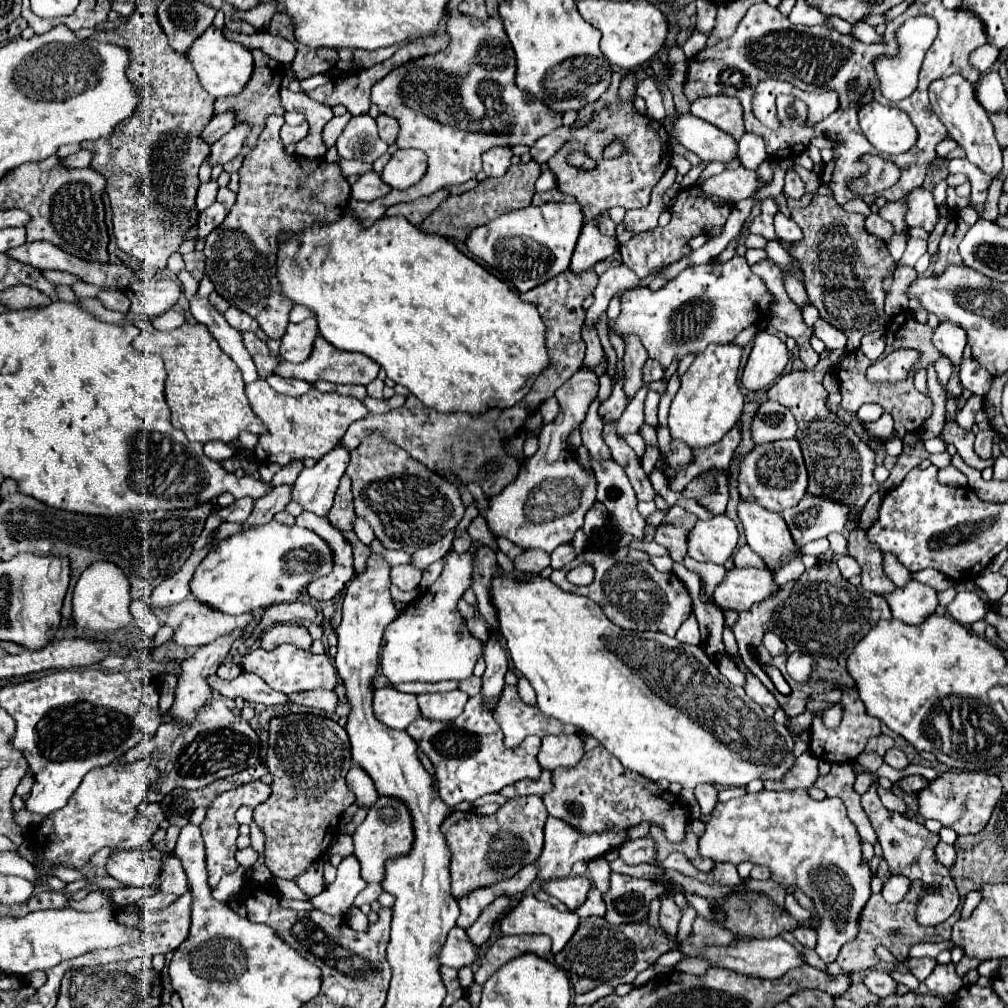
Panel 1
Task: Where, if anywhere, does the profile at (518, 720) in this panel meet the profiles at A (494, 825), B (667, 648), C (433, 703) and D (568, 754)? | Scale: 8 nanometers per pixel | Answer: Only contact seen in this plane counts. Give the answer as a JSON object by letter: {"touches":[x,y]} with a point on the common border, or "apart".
{"A":"apart","B":{"touches":[563,722]},"C":"apart","D":{"touches":[562,733]}}

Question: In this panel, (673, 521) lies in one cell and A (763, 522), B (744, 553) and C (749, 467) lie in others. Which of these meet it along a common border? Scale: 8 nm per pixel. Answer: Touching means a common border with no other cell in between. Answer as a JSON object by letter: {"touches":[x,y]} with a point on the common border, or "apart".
{"A":"apart","B":"apart","C":"apart"}

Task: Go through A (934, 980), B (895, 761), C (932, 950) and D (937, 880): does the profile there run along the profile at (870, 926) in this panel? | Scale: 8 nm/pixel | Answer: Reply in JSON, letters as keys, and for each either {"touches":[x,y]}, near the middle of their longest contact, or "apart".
{"A":"apart","B":"apart","C":{"touches":[923,942]},"D":{"touches":[918,903]}}

